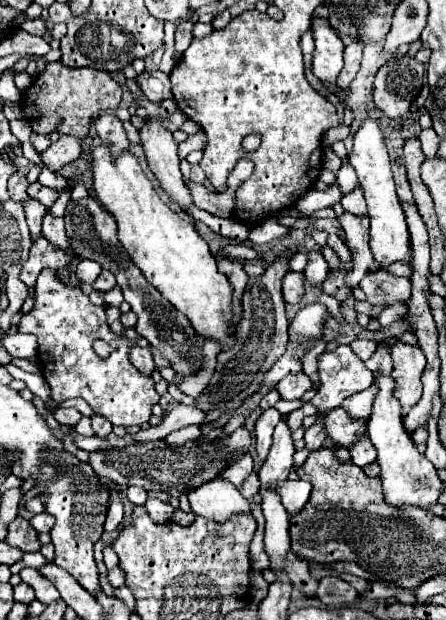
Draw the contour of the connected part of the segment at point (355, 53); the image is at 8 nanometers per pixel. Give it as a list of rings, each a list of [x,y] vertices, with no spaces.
[[[353,39],[345,47],[345,67],[343,67],[343,71],[339,73],[339,79],[337,79],[339,87],[347,87],[353,81],[355,73],[359,71],[363,49],[365,49],[365,41],[363,39]]]

